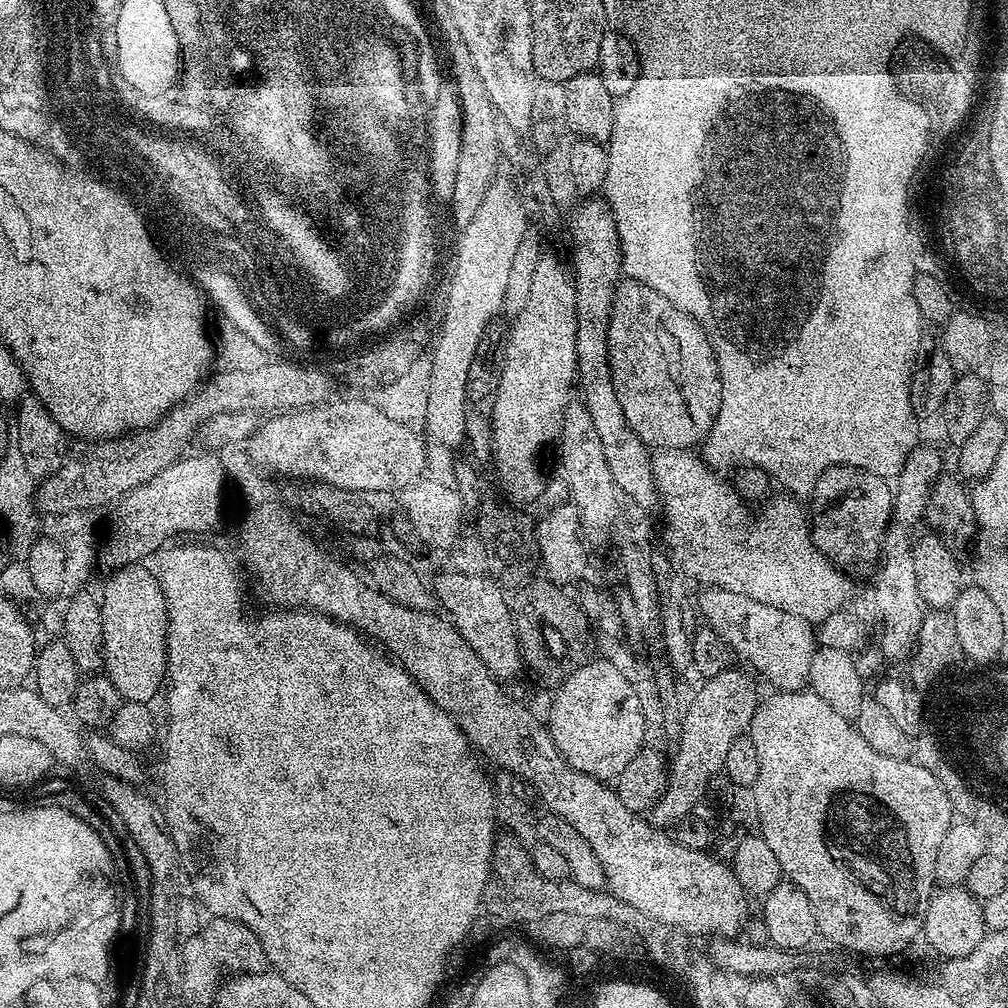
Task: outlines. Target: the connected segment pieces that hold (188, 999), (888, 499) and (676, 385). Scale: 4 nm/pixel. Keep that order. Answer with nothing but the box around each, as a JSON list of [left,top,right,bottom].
[[180,916,270,1005],[810,467,894,562],[608,278,722,449]]

